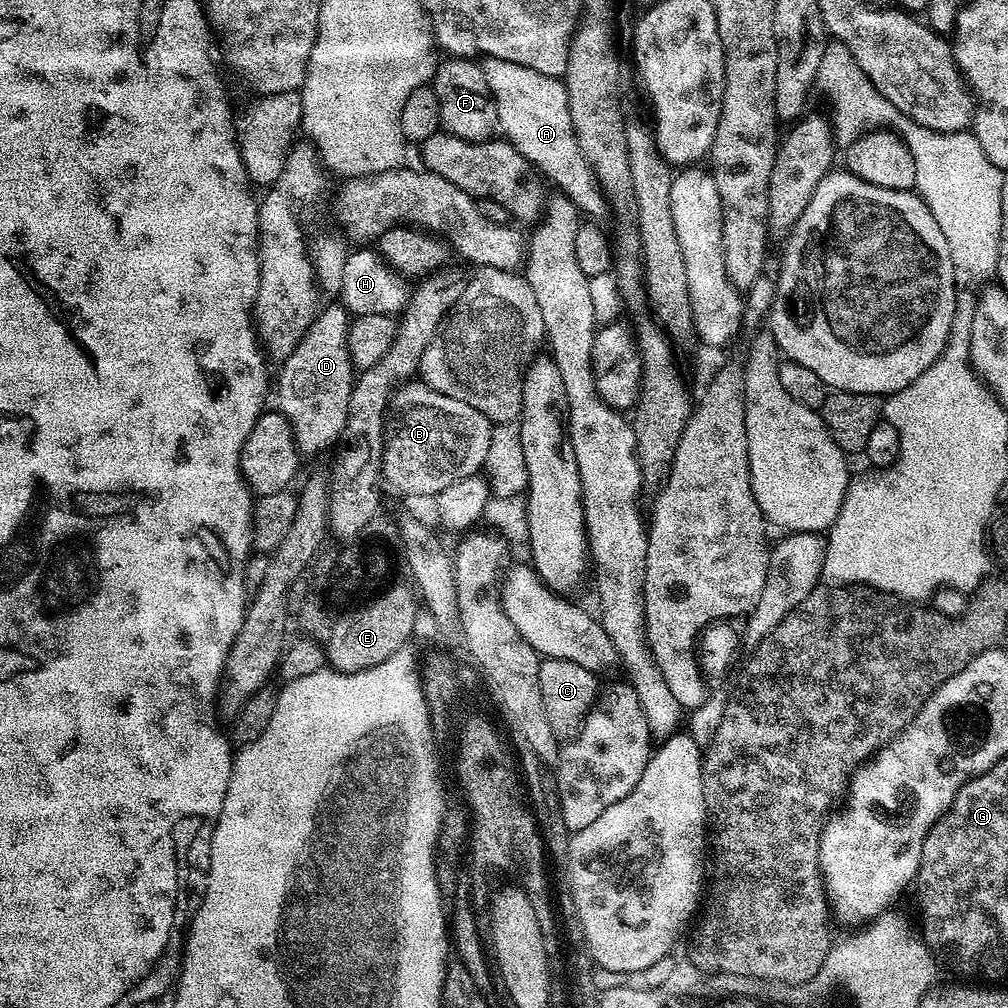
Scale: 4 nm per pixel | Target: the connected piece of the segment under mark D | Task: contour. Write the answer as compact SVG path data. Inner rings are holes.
M336 302L329 304L322 314L318 314L310 330L306 330L296 349L282 362L280 396L284 399L284 417L296 433L297 445L305 446L312 440L316 452L324 452L328 447L331 449L344 434L354 383L348 349L349 323L350 313L343 306ZM308 400L312 400L312 408L304 408Z

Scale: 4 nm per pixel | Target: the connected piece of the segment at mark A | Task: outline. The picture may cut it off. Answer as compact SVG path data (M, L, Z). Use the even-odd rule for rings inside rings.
M493 56L483 61L482 67L486 86L490 86L496 103L496 123L503 139L513 144L518 154L526 157L537 173L554 180L585 217L600 218L596 216L606 212L606 201L600 191L600 183L578 146L563 79L538 74L538 70Z

